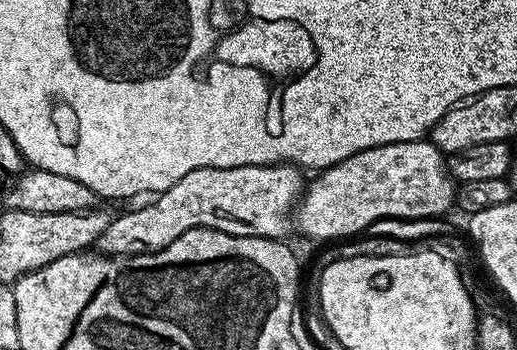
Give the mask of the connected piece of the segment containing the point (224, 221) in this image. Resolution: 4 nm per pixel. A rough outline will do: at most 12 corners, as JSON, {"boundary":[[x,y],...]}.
{"boundary":[[203,165],[110,218],[105,257],[196,227],[281,239],[303,187],[293,165]]}

